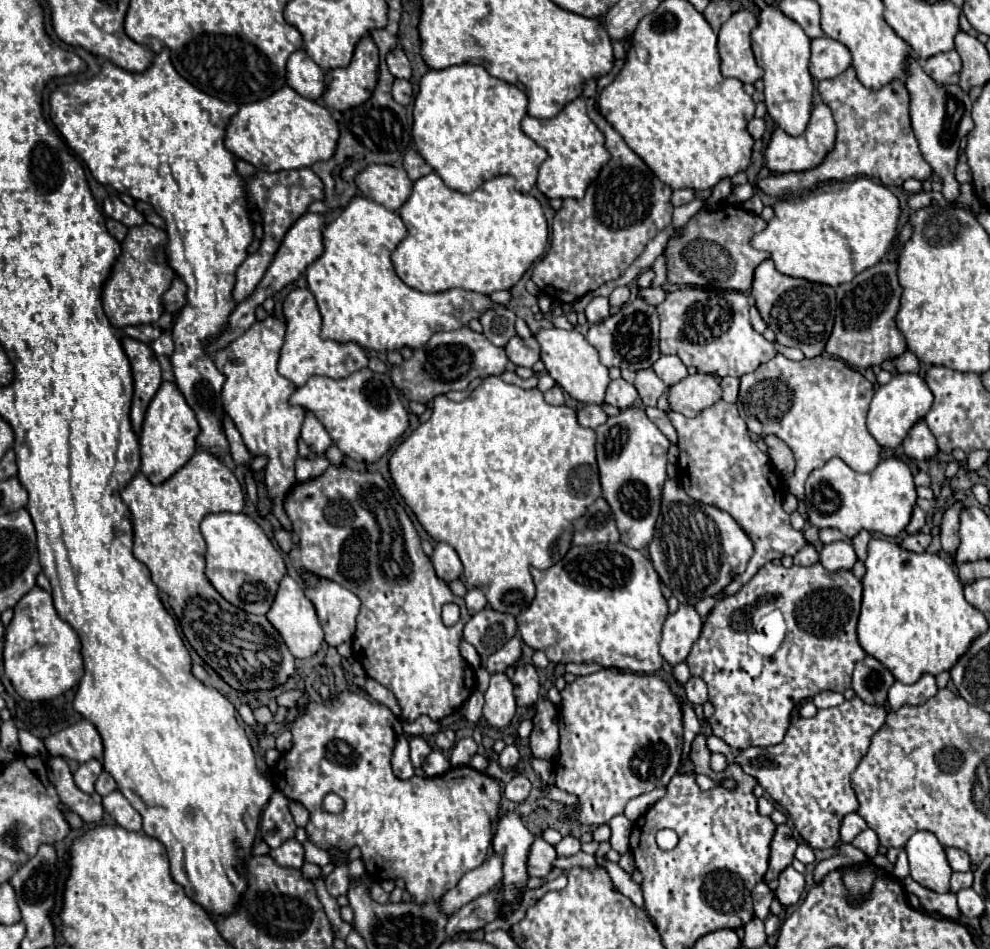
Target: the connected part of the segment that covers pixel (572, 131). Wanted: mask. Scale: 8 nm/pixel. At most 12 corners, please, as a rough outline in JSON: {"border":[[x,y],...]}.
{"border":[[584,97],[522,131],[548,151],[536,185],[582,199],[610,161]]}

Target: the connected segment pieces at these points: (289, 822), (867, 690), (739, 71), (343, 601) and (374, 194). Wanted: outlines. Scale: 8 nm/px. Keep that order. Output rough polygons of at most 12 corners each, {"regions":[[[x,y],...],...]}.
{"regions":[[[274,789],[262,811],[260,833],[280,847],[296,833],[288,799]],[[874,657],[856,663],[852,687],[866,703],[886,703],[894,675]],[[736,11],[718,33],[722,75],[756,83],[752,11]],[[340,583],[306,587],[326,633],[338,647],[356,631],[360,599]],[[370,165],[356,175],[358,189],[390,211],[412,193],[404,169]]]}

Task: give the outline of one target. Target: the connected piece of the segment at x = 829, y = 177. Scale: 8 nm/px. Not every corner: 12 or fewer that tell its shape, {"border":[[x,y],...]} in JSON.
{"border":[[854,69],[820,81],[834,151],[758,181],[786,199],[854,175],[900,187],[934,169],[904,81],[866,89]]}

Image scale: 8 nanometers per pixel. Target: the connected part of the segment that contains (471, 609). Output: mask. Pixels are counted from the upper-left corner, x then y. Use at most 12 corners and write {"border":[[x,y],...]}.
{"border":[[470,589],[464,601],[470,615],[488,603],[480,589]]}

